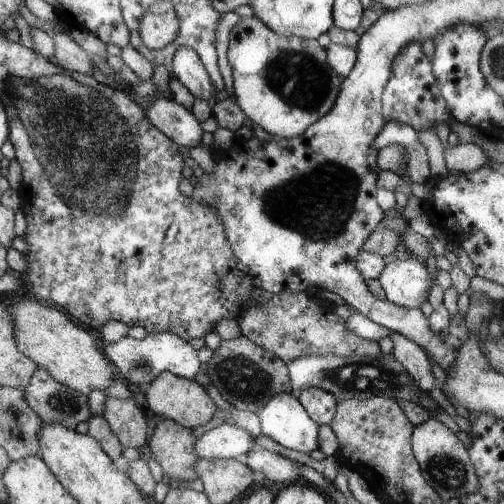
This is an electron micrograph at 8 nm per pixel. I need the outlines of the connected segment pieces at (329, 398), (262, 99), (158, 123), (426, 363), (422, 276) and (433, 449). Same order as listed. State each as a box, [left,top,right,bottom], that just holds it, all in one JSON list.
[[297,388,339,425],[228,15,343,139],[143,98,204,149],[390,333,436,393],[377,255,432,309],[411,416,479,503]]

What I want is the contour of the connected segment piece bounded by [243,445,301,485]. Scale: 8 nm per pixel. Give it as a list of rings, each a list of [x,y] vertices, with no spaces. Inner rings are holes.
[[[256,445],[247,460],[243,461],[256,472],[258,478],[266,478],[270,482],[287,482],[291,485],[301,476],[299,463],[261,446]]]

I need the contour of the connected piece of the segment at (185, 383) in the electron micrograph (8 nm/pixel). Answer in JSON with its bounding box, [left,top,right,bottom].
[146,371,216,429]

